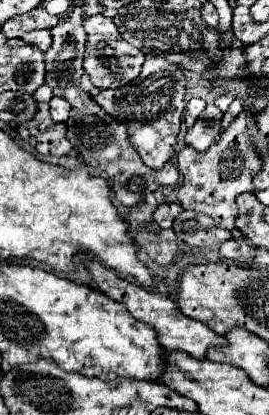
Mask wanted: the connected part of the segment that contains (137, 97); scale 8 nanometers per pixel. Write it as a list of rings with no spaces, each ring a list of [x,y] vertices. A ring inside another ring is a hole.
[[[148,56],[134,84],[128,84],[126,88],[116,88],[110,92],[100,92],[94,100],[98,100],[98,104],[110,116],[126,124],[130,142],[140,152],[146,166],[162,168],[176,154],[182,112],[186,108],[184,88],[186,88],[186,76],[182,66],[168,62],[162,56]]]

